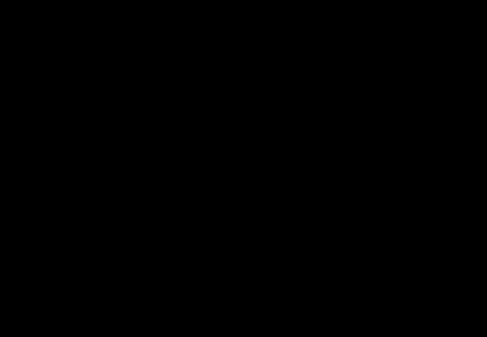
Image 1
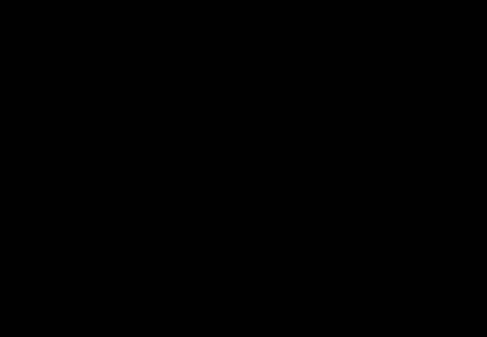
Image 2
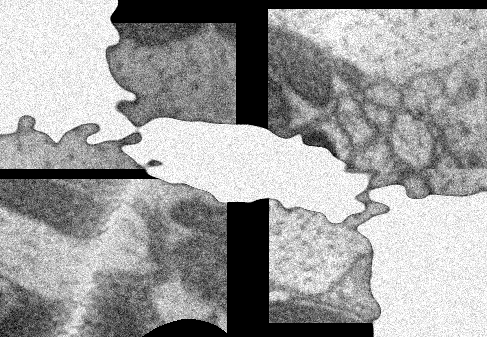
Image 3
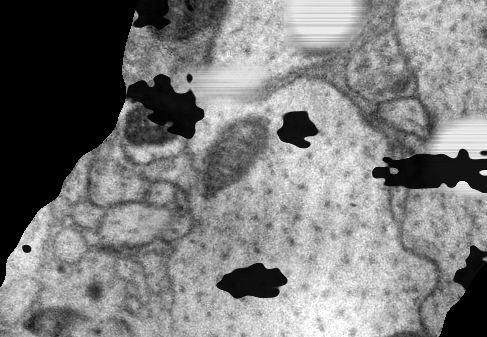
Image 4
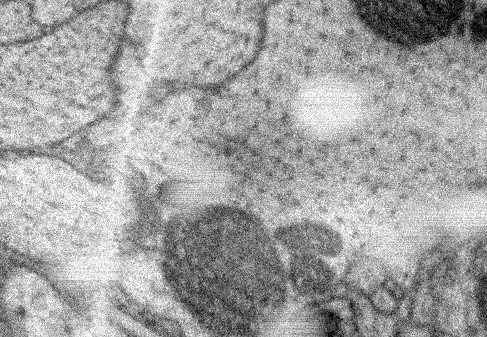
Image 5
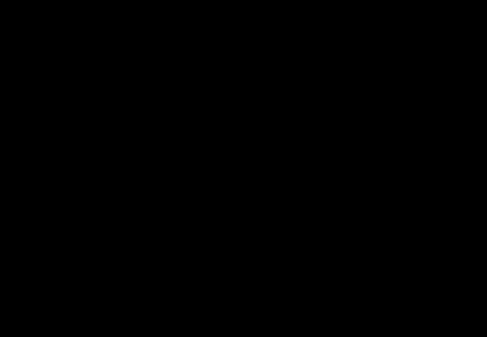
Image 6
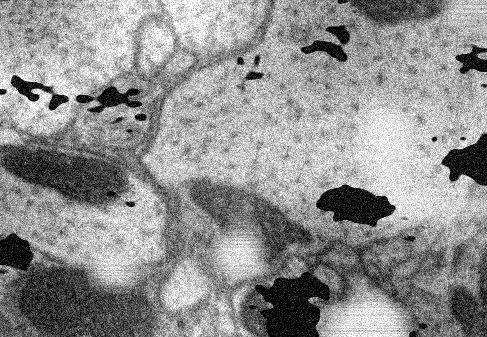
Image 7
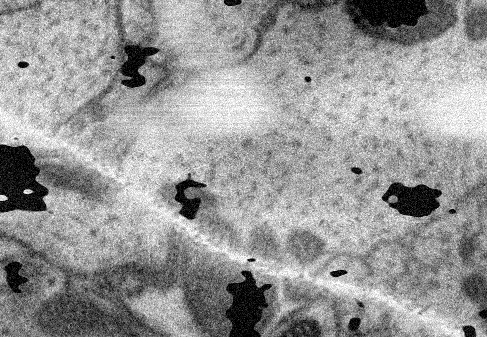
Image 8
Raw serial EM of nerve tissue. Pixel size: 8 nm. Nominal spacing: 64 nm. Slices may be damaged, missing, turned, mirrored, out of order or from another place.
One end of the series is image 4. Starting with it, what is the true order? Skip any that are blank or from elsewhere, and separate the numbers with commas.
4, 7, 3, 8, 5

